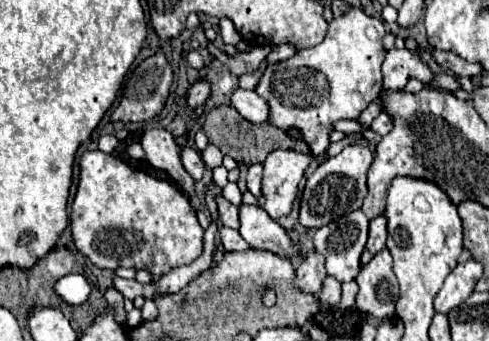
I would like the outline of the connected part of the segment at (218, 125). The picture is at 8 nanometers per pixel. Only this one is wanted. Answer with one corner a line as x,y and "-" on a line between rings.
221,105
215,107
207,113
205,123
203,123
203,131
209,139
209,143
213,143
215,147
219,147
219,151
223,155
233,157
237,163
245,163
245,165
253,165
253,163
263,163
267,153
275,151
275,149
293,149
293,151
301,151
301,153
309,153
309,145
305,141
295,141
291,139
285,131
273,127
271,123
249,123
247,119
243,119
233,107
229,105

